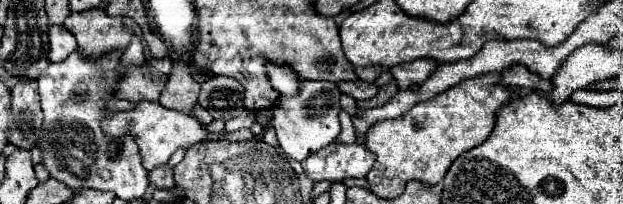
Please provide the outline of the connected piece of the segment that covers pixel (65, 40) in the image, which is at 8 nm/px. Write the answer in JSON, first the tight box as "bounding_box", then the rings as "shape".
{"bounding_box":[49,25,77,61],"shape":[[[63,25],[49,27],[49,45],[51,45],[49,49],[51,61],[63,61],[77,49],[77,41],[73,39],[73,33]]]}

